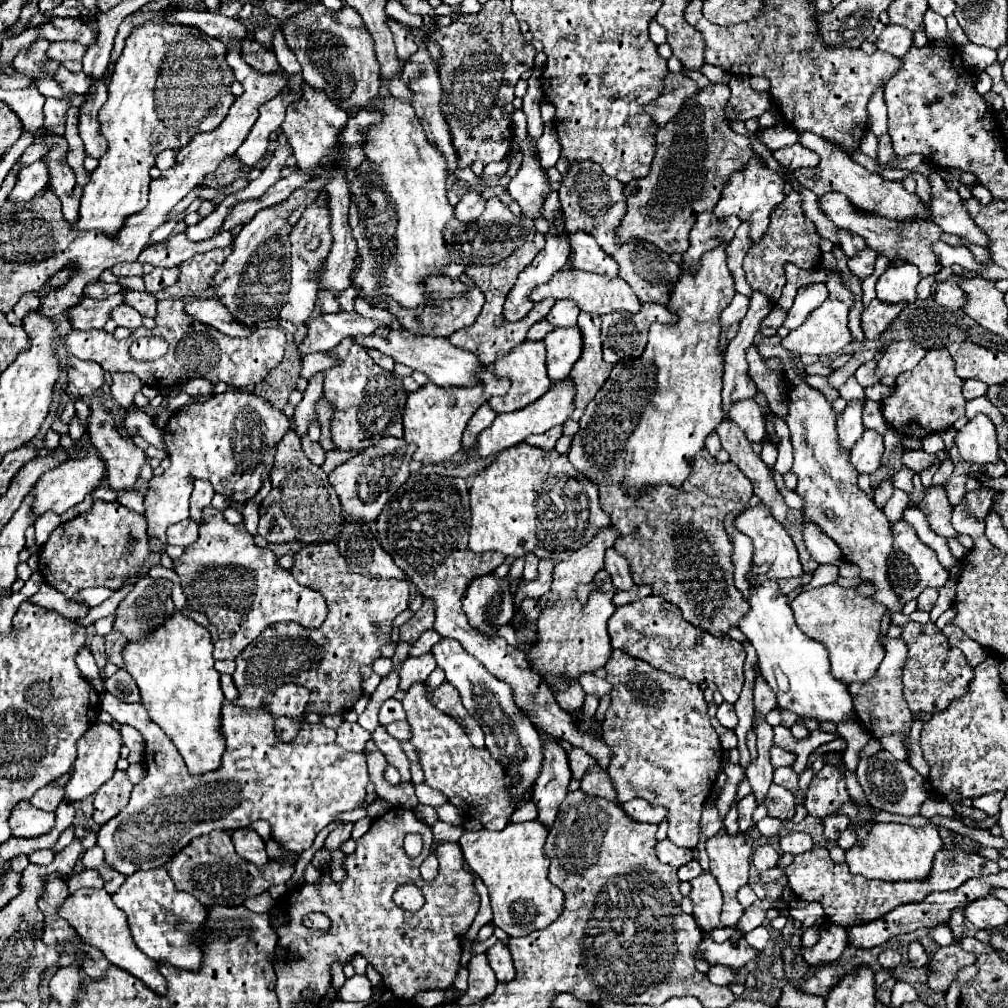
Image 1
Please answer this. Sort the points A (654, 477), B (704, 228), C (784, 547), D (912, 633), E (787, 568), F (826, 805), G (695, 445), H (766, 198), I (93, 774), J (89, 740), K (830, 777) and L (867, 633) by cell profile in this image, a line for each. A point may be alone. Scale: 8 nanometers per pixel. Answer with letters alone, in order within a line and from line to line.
A G
B
C E
D
F K
H
I J
L

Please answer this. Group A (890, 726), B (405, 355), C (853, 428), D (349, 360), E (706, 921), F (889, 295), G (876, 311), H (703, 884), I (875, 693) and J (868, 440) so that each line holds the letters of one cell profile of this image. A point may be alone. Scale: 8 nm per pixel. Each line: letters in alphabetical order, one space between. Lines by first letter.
A I
B
C
D
E H
F
G
J

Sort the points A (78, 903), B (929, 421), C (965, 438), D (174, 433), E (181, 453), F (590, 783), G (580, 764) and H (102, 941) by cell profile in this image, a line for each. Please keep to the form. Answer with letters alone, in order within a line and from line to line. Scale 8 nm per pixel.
A H
B
C
D E
F
G

